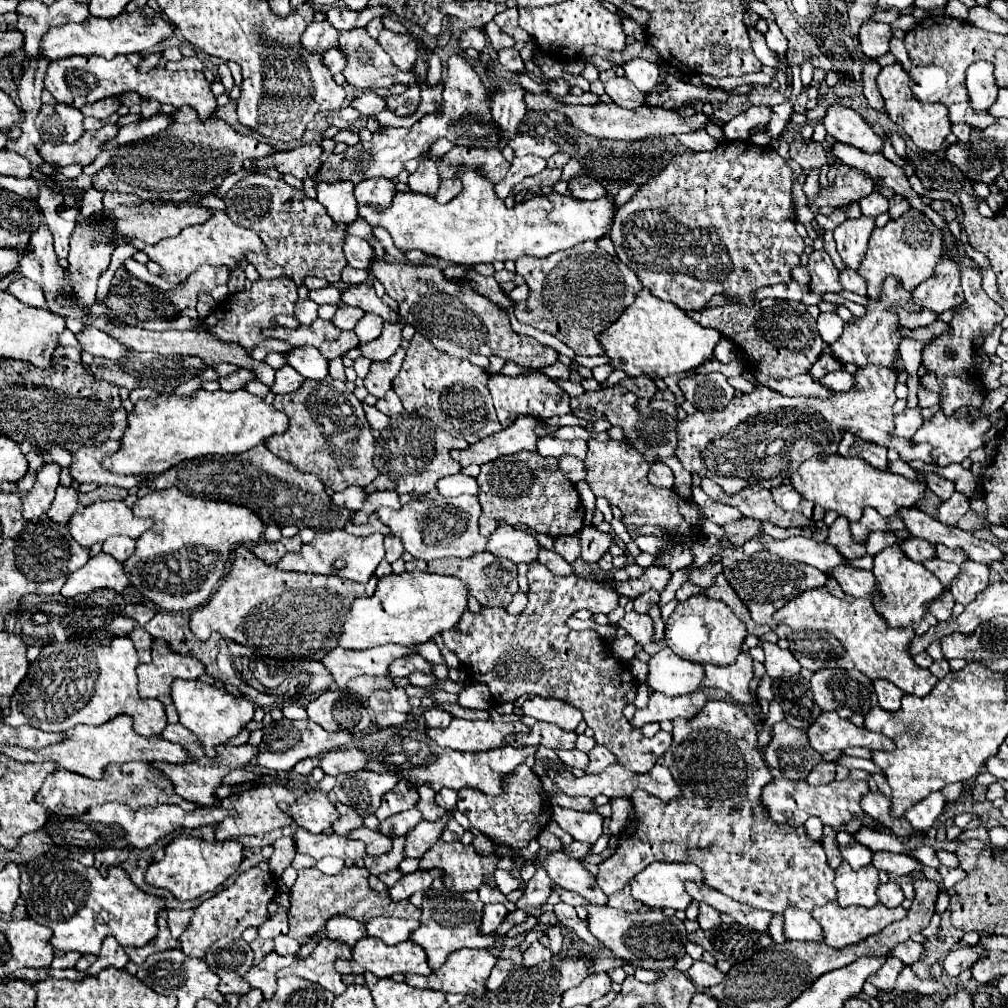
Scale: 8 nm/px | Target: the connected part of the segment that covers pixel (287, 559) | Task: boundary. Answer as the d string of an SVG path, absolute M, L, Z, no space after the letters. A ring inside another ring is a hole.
M326 531L318 533L310 543L304 543L300 551L286 553L278 565L278 569L284 571L298 571L298 573L316 573L316 575L338 575L346 577L358 583L368 583L368 579L374 575L374 569L384 559L384 535L374 533L368 537L354 537L346 531Z

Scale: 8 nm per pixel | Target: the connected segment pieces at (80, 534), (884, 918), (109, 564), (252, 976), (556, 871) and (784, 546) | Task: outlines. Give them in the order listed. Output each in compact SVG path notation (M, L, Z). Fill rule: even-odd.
M96 501L88 507L80 507L70 521L68 531L82 547L102 543L112 535L126 535L138 539L152 527L152 519L138 519L122 501Z
M836 901L824 905L824 907L814 907L812 911L812 917L822 925L822 935L824 935L824 943L828 947L834 947L834 949L842 949L846 945L854 945L854 943L860 943L862 939L882 931L886 925L898 921L898 919L904 919L906 917L906 909L904 907L886 907L882 903L876 903L874 907L866 909L866 907L838 907Z
M98 553L88 559L84 567L74 571L70 579L62 585L64 597L74 597L80 593L92 593L96 589L108 587L114 591L124 591L130 585L128 577L122 571L122 565L106 553Z
M317 932L311 943L303 945L300 949L301 953L296 955L282 956L272 951L272 955L266 955L258 965L254 965L254 967L244 975L244 979L250 983L250 987L260 989L266 1001L272 999L272 995L274 995L274 991L276 991L276 971L282 969L282 967L286 967L286 965L290 965L290 963L306 959L317 946L320 939L321 933Z
M552 851L552 859L544 859L538 863L532 859L534 867L544 867L548 877L562 889L576 891L584 899L588 899L592 905L606 905L606 895L596 885L596 879L586 871L586 867L578 859L570 859L568 855L560 851Z
M756 535L754 539L744 543L746 555L754 555L760 551L768 551L772 555L786 559L786 561L806 563L806 565L816 567L824 573L830 573L836 565L842 565L846 561L828 543L818 543L818 541L806 539L806 537L790 537L784 541L776 541L770 535Z

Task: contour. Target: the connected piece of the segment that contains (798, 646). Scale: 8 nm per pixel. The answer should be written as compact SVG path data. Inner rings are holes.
M816 587L804 591L802 595L786 603L782 609L778 609L774 613L774 619L786 623L792 629L792 633L788 635L790 651L808 671L818 671L826 667L858 669L872 681L888 679L904 693L916 697L928 695L938 683L938 679L928 669L918 667L908 653L914 629L888 627L868 599L838 599L830 595L826 587Z

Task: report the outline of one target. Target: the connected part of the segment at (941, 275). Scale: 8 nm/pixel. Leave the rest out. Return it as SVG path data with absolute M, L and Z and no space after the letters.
M944 255L934 275L916 287L912 299L918 307L932 313L942 313L958 307L964 301L964 295L960 287L960 269L956 263L950 263L950 259Z

